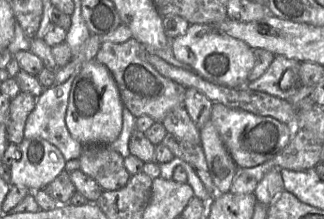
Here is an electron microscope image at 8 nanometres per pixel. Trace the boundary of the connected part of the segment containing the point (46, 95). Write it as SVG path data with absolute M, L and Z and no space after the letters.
M79 70L73 71L62 84L44 88L24 128L24 138L39 137L48 141L60 150L66 161L79 158L84 149L71 136L65 121L70 89L78 74Z

